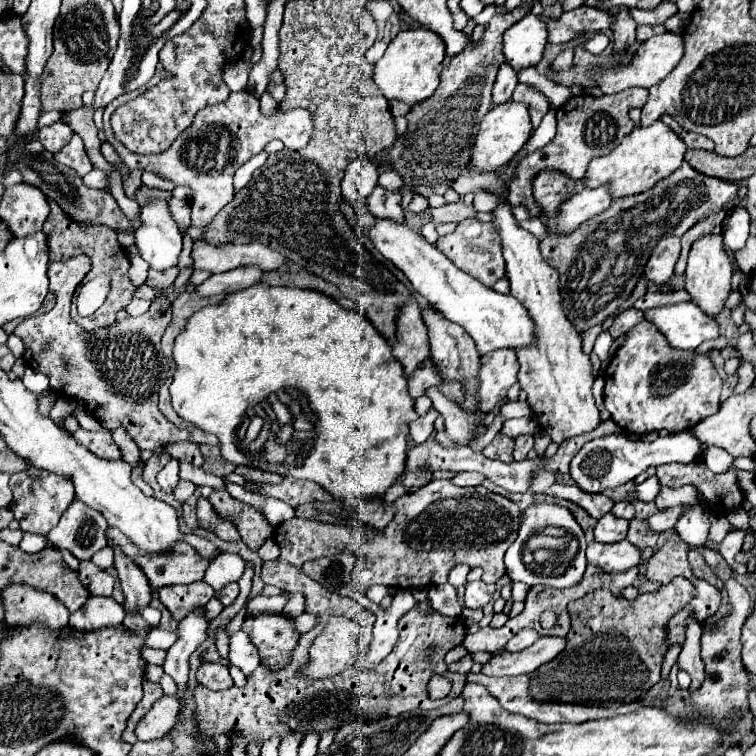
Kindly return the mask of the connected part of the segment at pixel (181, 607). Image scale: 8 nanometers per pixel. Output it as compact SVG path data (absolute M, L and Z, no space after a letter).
M194 582L188 586L170 586L158 590L160 602L170 610L174 620L182 620L192 612L194 608L202 608L212 596L214 590L206 582Z

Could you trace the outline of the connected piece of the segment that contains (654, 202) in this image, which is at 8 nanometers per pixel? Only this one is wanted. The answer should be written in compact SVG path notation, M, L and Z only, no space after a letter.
M684 162L654 190L612 202L608 210L590 218L570 236L546 236L540 242L544 260L560 274L562 306L578 334L602 324L634 290L646 260L662 236L682 236L698 220L716 214L738 192L738 184L690 172Z

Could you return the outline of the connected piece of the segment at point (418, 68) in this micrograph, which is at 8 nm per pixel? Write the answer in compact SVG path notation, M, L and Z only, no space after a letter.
M428 28L402 30L386 48L384 56L374 64L372 80L380 88L386 100L398 100L408 106L416 106L428 100L440 84L442 60L446 56L446 46L440 36L434 36Z

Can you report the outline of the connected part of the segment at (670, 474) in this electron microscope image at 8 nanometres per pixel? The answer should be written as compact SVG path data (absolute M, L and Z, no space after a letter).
M696 458L694 462L688 464L658 466L656 476L660 484L668 488L680 488L684 484L696 486L704 496L706 504L710 506L710 510L730 512L744 500L736 482L736 474L732 470L724 474L712 474L702 458Z

